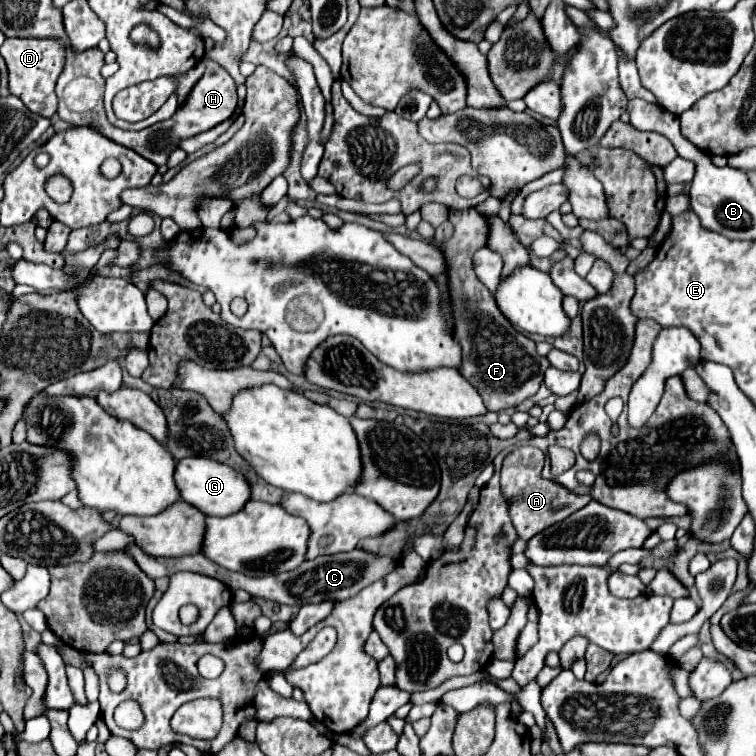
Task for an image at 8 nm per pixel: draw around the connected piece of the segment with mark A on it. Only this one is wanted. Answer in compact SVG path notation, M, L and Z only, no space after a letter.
M520 446L516 450L512 450L510 454L506 454L504 462L502 462L502 470L500 470L500 486L504 490L504 494L508 494L508 498L512 496L512 522L514 528L518 532L518 536L528 542L528 538L532 538L532 534L538 534L540 530L568 518L570 514L574 514L576 510L580 510L584 504L588 504L592 500L590 494L574 494L568 488L564 488L562 484L554 482L554 480L544 480L540 478L544 466L544 454L540 448L534 446Z

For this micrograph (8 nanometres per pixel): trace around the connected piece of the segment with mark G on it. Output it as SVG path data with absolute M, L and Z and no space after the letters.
M182 458L176 464L174 482L180 498L206 516L228 516L248 502L248 482L244 482L242 474L220 462L212 462L210 458Z

